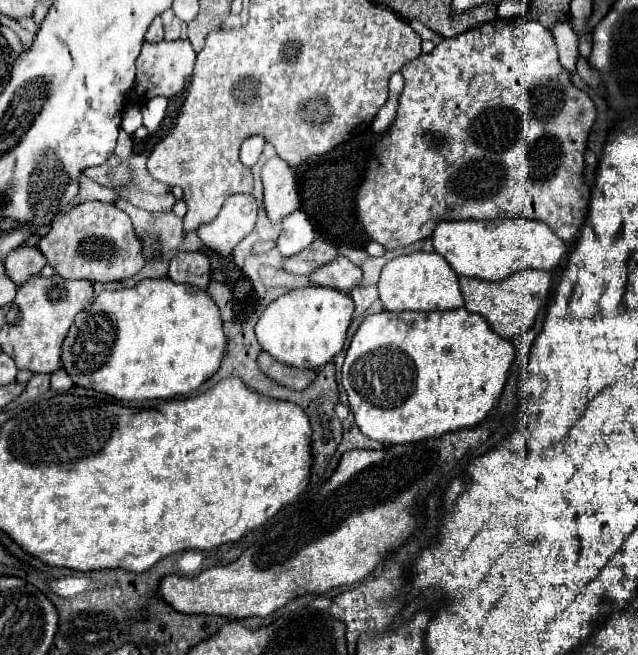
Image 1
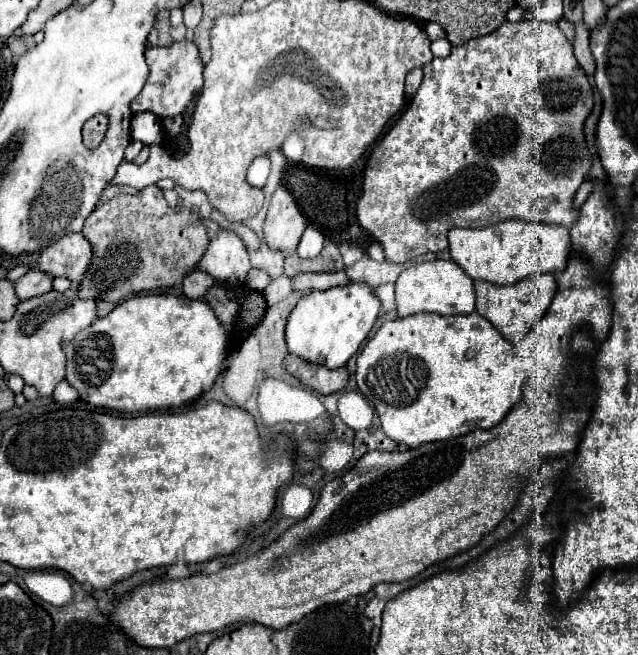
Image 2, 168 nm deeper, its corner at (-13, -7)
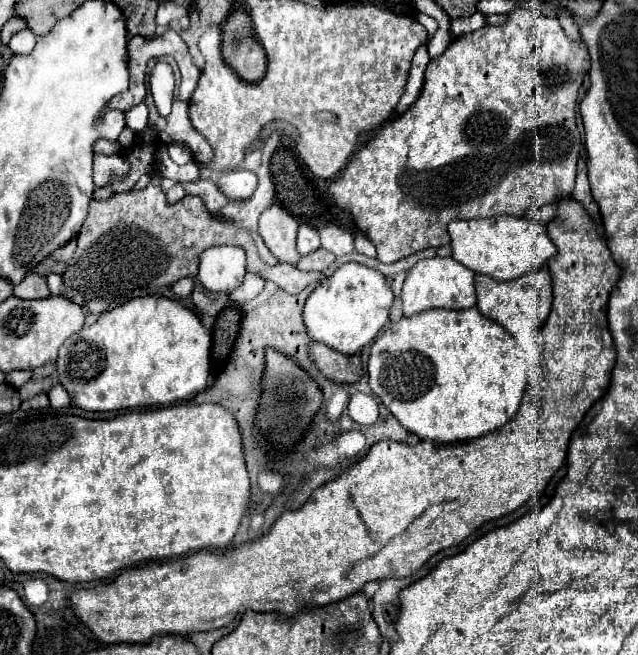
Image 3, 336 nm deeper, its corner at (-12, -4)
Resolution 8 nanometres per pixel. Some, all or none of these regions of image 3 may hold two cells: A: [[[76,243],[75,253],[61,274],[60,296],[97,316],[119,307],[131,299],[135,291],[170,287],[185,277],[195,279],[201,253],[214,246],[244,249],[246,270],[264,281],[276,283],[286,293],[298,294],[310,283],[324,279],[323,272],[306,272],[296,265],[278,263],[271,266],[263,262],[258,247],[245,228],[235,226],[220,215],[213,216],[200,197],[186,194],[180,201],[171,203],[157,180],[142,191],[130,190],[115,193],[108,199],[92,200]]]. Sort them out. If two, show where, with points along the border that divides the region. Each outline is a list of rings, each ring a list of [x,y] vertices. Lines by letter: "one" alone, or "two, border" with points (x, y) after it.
A: one

